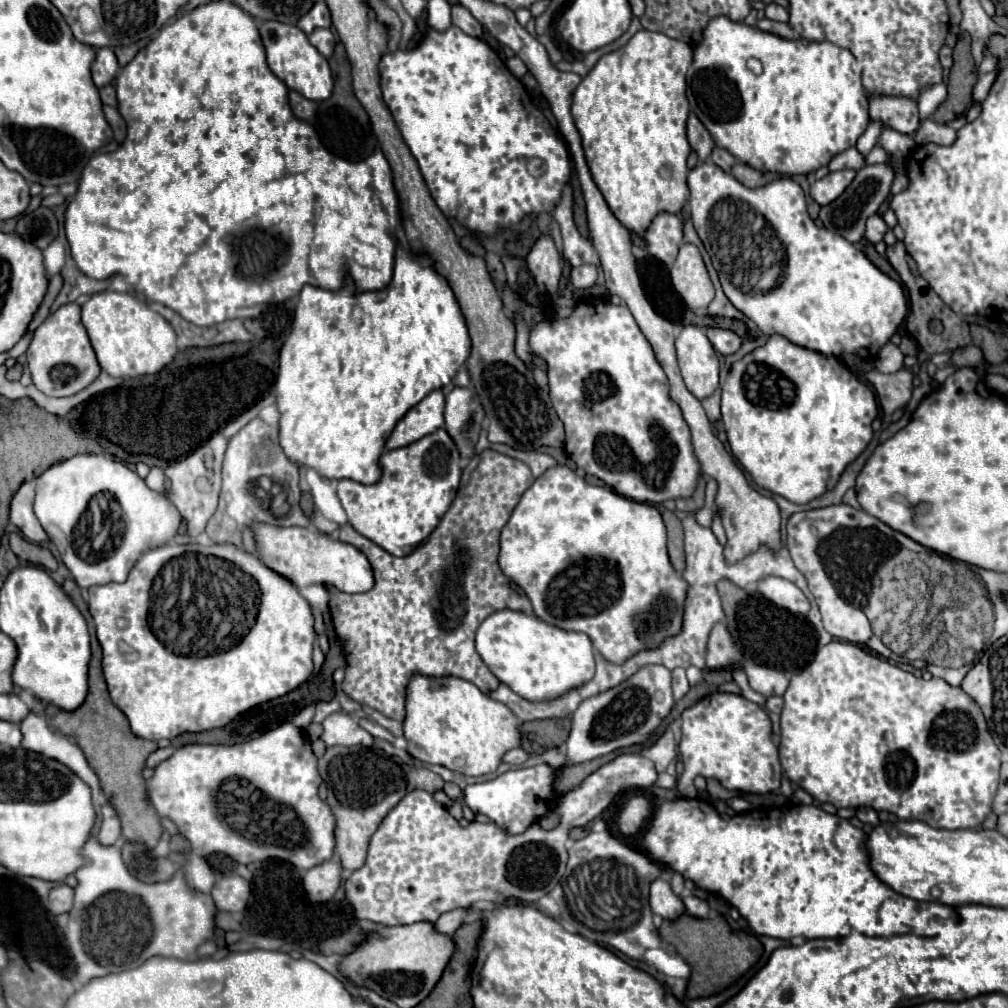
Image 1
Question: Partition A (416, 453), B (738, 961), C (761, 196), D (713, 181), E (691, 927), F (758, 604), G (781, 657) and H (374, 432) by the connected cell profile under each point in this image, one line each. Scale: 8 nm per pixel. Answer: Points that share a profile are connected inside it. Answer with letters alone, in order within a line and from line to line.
A
B E
C D
F G
H

